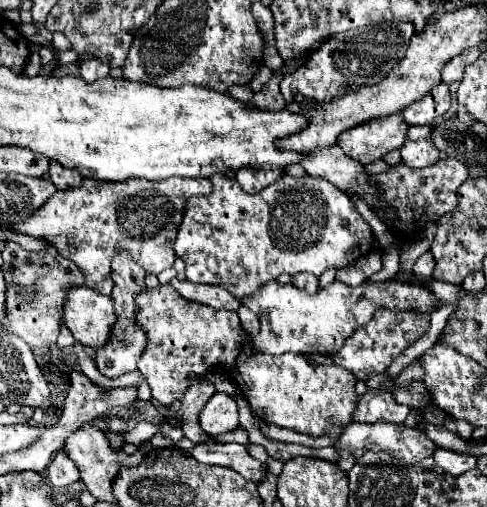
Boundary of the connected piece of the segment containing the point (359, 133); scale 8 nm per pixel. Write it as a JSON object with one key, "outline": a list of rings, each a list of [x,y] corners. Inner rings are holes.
{"outline":[[[393,114],[391,118],[381,118],[365,126],[345,130],[345,134],[337,138],[337,146],[355,162],[371,164],[387,152],[399,150],[405,142],[407,128],[409,126],[403,122],[401,114]]]}

